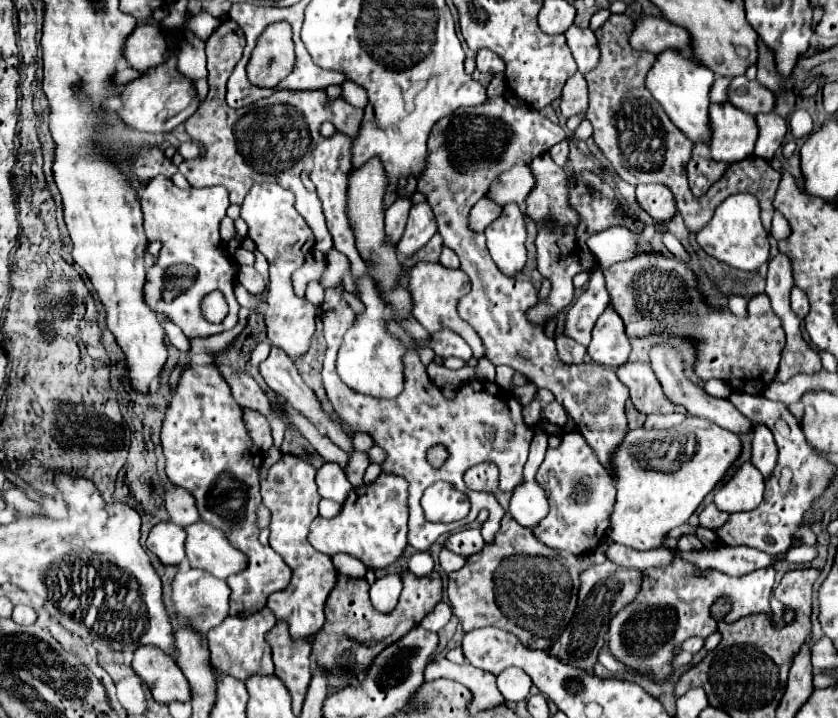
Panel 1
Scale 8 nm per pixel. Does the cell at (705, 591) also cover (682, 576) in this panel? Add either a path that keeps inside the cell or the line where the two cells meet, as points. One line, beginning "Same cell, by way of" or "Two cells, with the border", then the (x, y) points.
Same cell, by way of (694, 581)

